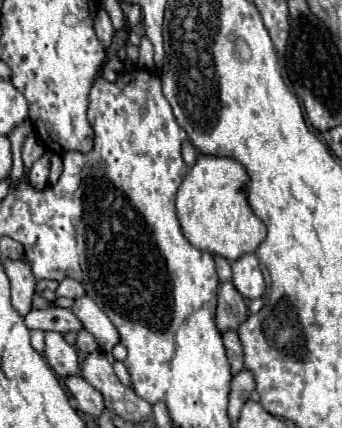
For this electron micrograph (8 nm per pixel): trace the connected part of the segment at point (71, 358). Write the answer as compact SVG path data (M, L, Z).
M46 331L46 349L44 357L54 369L58 377L68 377L68 375L78 375L80 373L80 363L78 363L78 353L74 345L68 345L64 341L62 333L56 331Z

